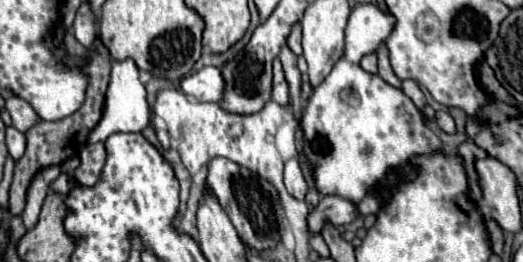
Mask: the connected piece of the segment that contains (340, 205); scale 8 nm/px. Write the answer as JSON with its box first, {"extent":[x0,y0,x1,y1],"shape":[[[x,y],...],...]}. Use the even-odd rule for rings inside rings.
{"extent":[308,195,356,233],"shape":[[[338,195],[322,197],[318,207],[308,215],[308,227],[310,231],[320,233],[324,221],[330,221],[334,225],[348,225],[356,219],[356,203],[350,203],[348,199],[338,199]]]}

